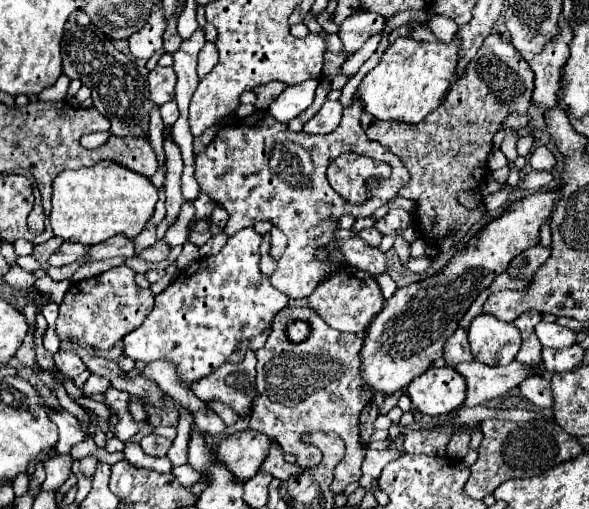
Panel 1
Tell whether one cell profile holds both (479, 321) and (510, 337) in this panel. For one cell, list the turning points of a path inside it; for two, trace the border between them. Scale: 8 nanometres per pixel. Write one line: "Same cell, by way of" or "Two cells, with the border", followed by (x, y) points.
Same cell, by way of (500, 333)

